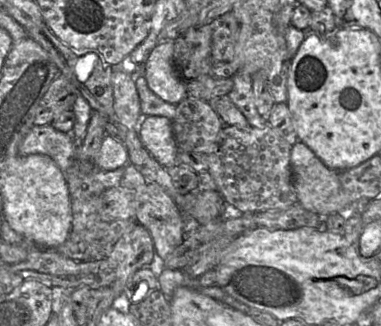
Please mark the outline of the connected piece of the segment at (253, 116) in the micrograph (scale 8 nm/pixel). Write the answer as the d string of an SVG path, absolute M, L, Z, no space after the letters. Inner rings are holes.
M239 71L231 79L233 88L227 96L243 113L249 125L254 128L269 126L268 120L259 114L255 106L252 76Z

